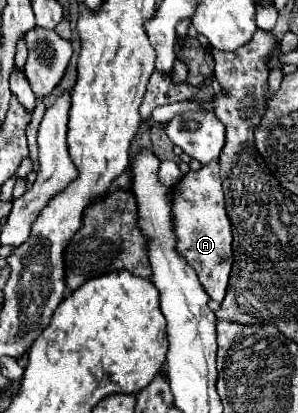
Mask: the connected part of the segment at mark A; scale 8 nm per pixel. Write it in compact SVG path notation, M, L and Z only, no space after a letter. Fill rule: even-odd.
M218 160L204 164L198 172L188 172L172 190L174 202L174 232L178 236L178 250L196 270L204 290L216 302L222 302L232 272L232 224L224 206L222 178Z

